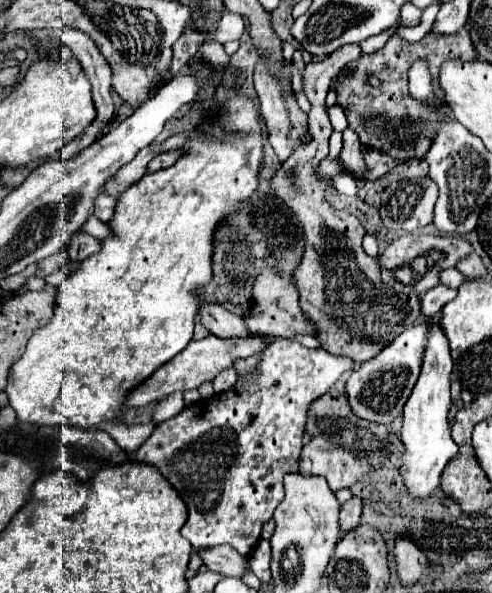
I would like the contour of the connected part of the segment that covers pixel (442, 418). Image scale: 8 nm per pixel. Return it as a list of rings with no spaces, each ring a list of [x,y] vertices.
[[[429,320],[429,334],[427,334],[427,346],[423,352],[423,364],[419,380],[403,408],[403,428],[401,428],[401,440],[403,440],[403,454],[401,454],[401,474],[405,478],[405,486],[411,496],[427,498],[431,492],[439,486],[441,472],[445,464],[457,454],[457,444],[453,442],[449,434],[449,408],[451,408],[451,396],[449,396],[449,384],[451,384],[451,350],[447,336],[443,328]]]

